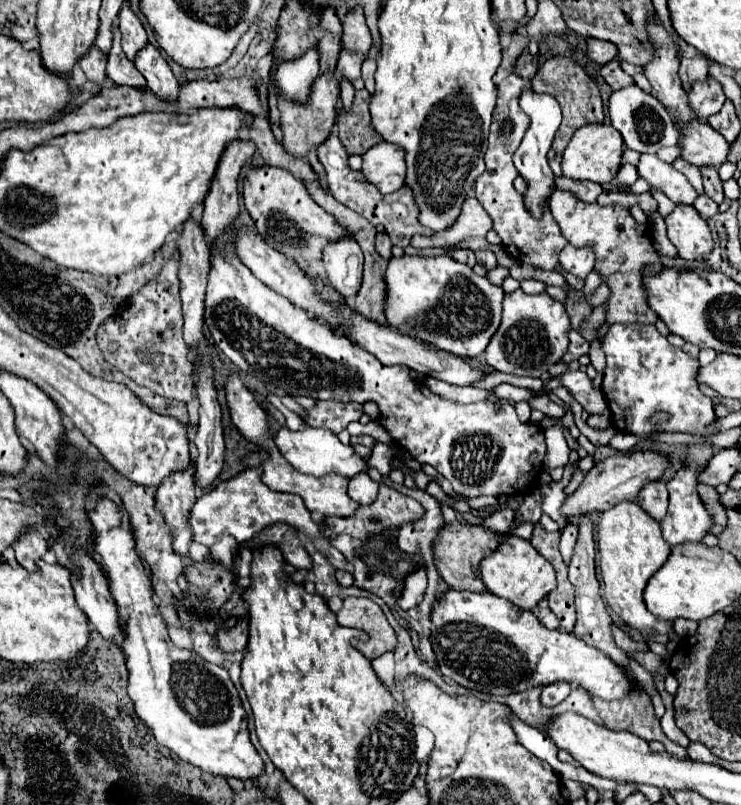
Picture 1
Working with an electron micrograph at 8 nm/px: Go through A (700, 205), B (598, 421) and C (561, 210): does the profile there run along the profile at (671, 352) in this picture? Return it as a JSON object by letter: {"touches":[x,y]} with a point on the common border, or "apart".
{"A":"apart","B":{"touches":[610,414]},"C":{"touches":[632,322]}}

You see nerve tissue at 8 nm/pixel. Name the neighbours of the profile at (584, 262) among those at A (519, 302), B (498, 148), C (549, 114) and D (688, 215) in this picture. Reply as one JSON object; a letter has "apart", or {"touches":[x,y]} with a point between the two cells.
{"A":"apart","B":{"touches":[560,252]},"C":"apart","D":"apart"}

